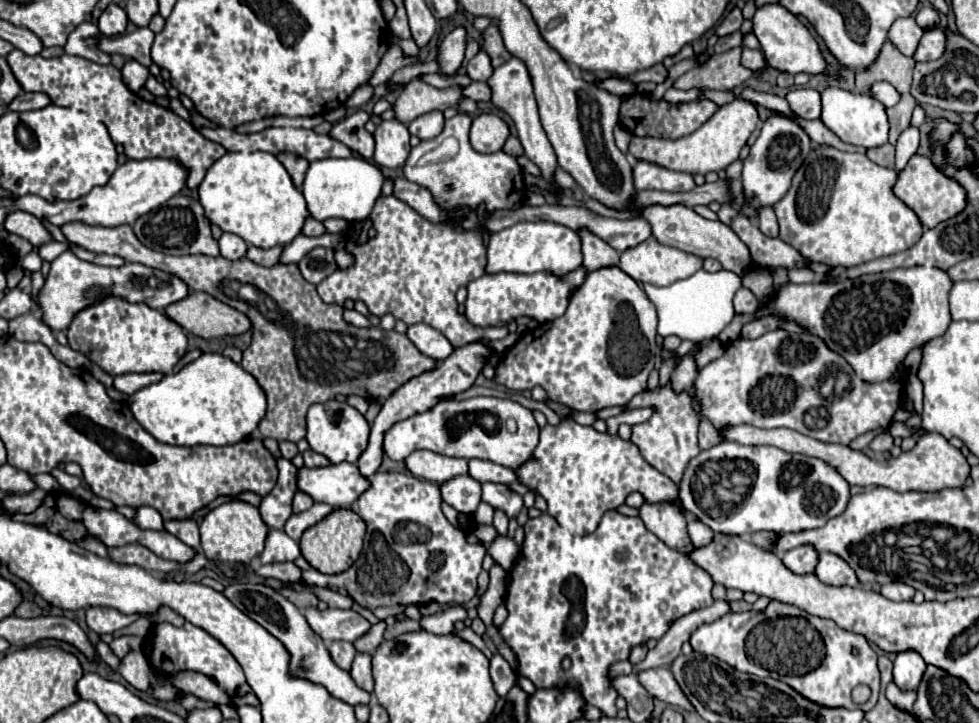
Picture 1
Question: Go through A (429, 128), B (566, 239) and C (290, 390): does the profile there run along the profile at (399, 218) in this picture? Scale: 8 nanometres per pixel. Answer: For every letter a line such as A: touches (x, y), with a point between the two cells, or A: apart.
A: apart
B: touches (486, 259)
C: touches (324, 300)

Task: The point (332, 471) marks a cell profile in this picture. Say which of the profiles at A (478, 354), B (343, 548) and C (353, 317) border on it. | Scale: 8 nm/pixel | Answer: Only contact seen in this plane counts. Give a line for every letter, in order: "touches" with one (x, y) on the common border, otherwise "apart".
A: touches (361, 472)
B: touches (343, 507)
C: apart

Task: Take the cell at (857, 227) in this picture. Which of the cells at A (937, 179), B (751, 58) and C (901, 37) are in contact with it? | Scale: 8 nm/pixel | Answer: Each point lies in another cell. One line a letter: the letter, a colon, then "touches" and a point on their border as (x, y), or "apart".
A: touches (905, 203)
B: apart
C: apart

